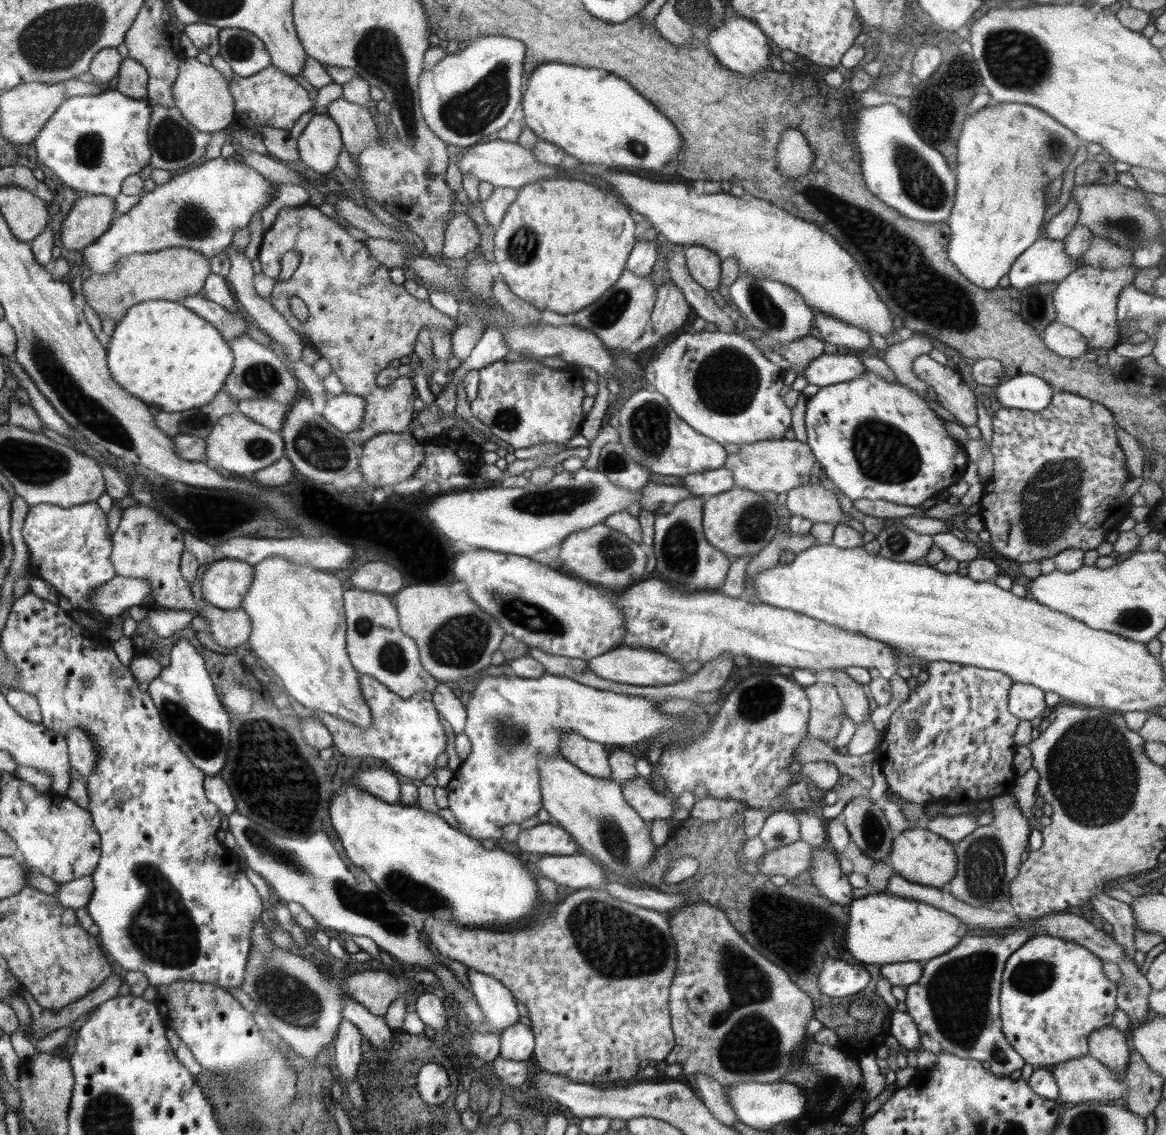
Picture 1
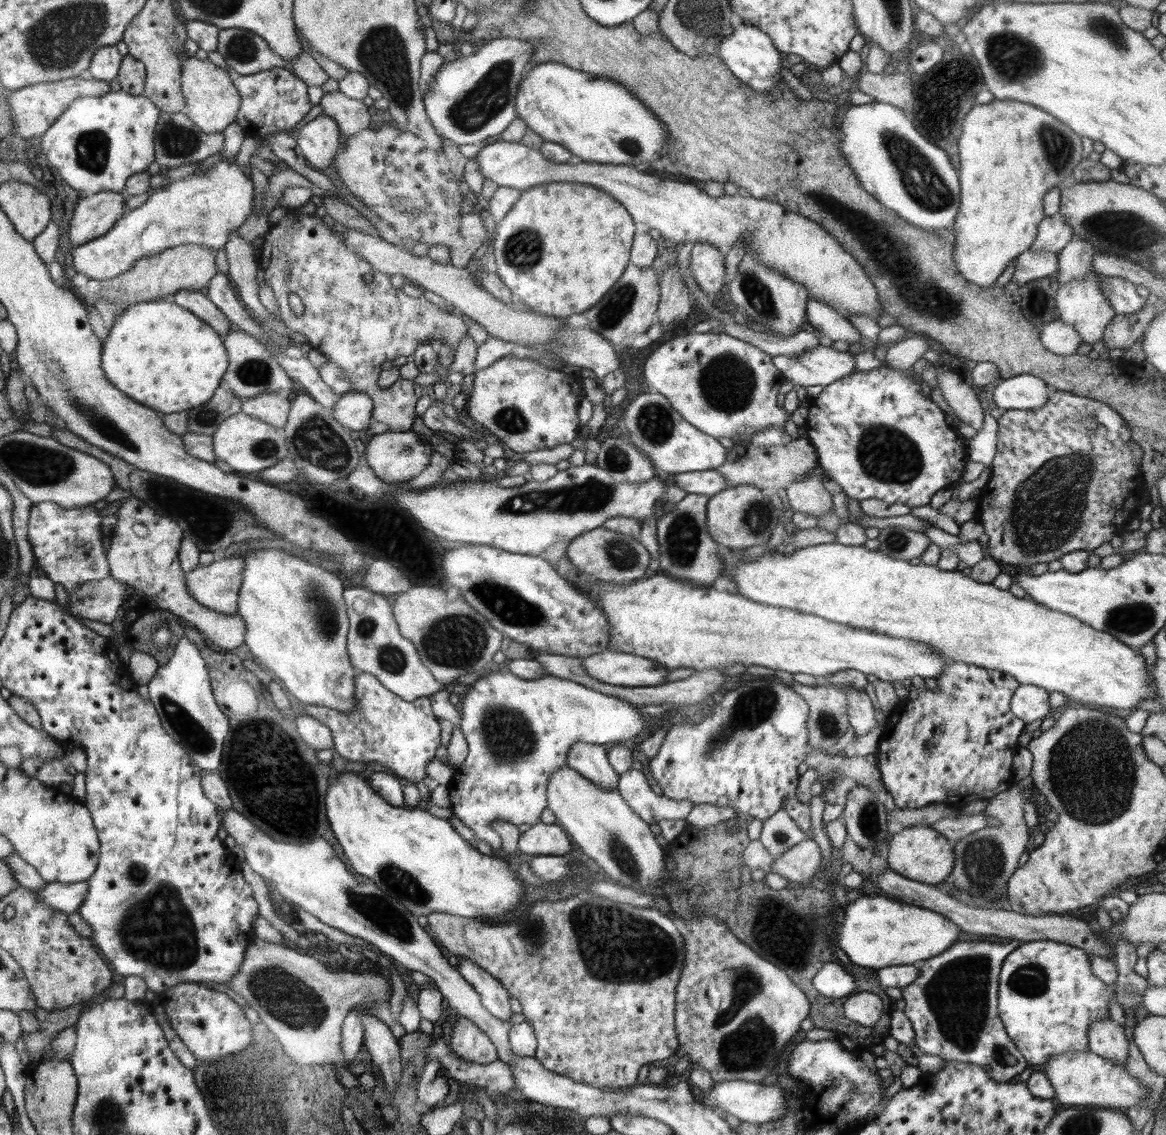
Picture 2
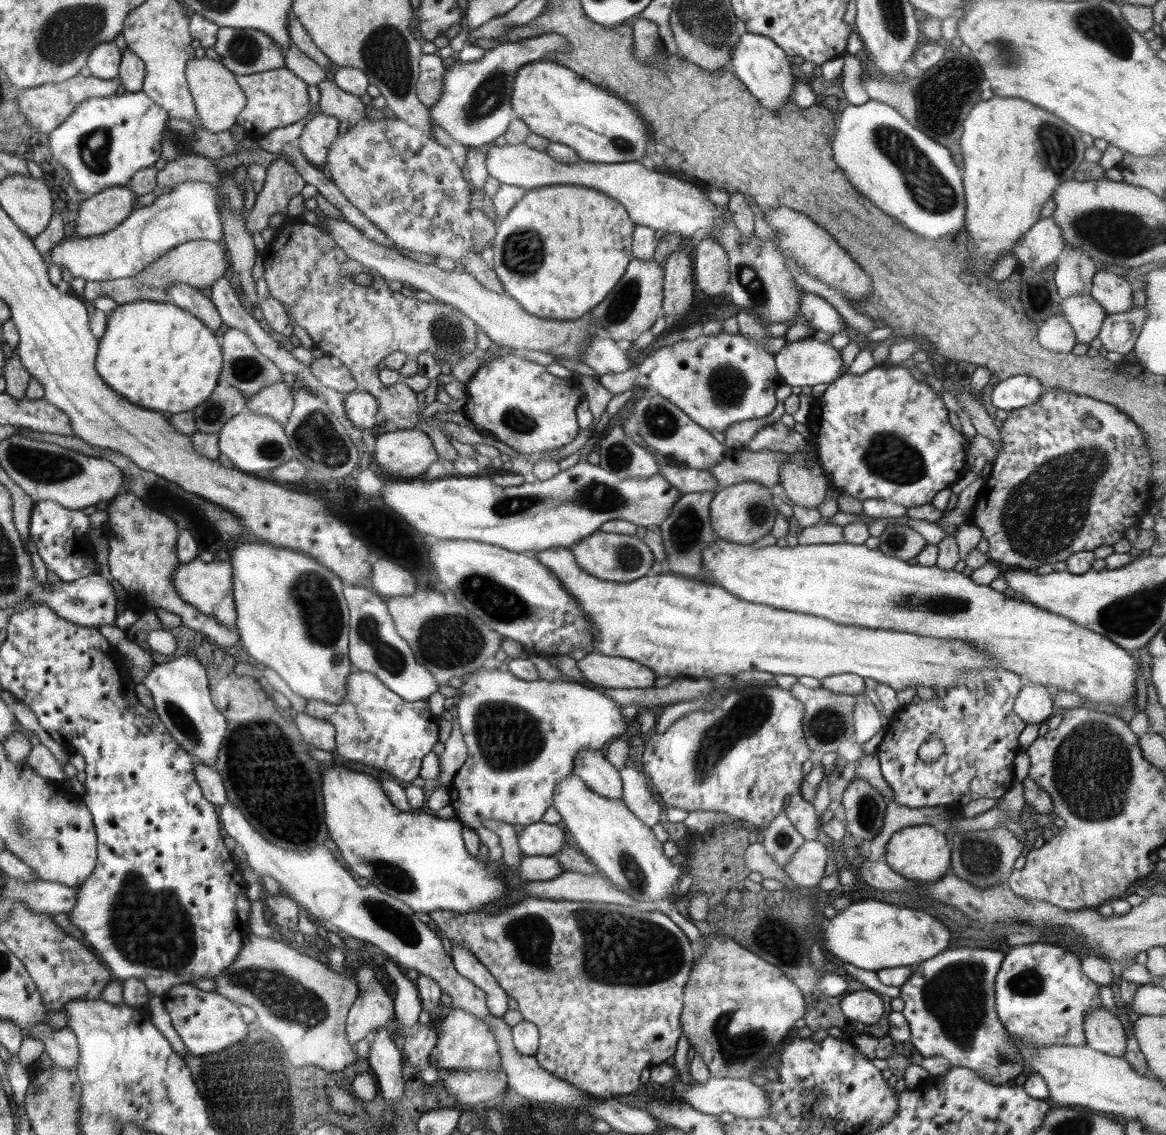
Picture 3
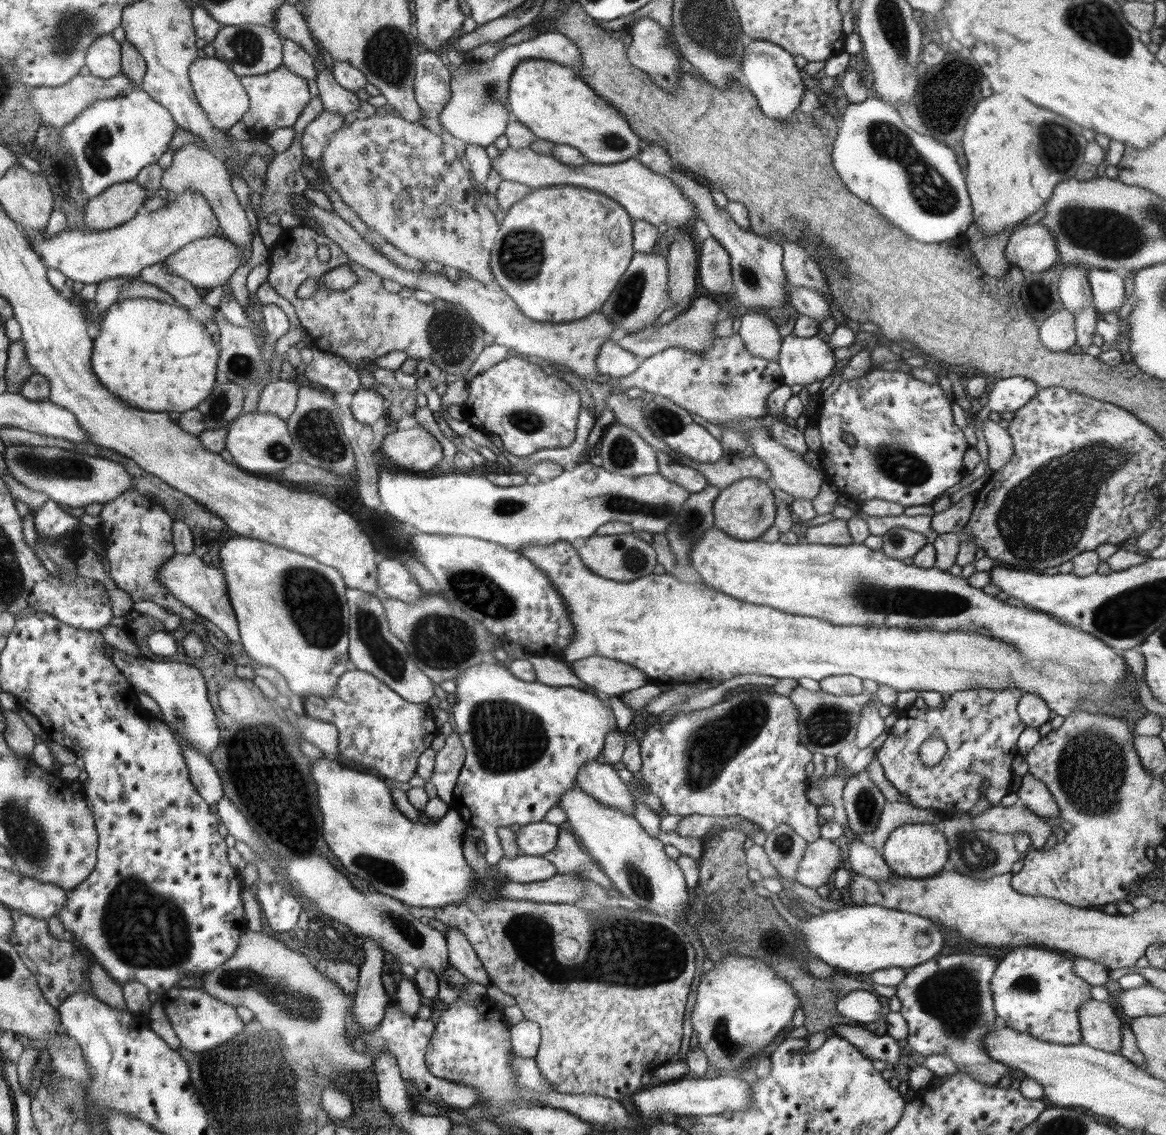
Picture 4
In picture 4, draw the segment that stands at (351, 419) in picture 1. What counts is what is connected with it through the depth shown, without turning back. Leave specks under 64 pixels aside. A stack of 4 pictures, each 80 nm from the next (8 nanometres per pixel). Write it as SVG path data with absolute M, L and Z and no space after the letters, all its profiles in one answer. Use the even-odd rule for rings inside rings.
M361 387L356 393L350 395L348 403L354 418L369 427L381 416L386 416L387 406L384 398L376 394L376 390Z

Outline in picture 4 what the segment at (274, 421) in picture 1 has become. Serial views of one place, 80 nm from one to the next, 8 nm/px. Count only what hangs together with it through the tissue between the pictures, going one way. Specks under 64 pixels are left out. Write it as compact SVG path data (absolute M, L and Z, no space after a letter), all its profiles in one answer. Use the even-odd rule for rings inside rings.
M278 380L263 386L257 411L279 416L285 421L295 411L300 384L290 380Z

